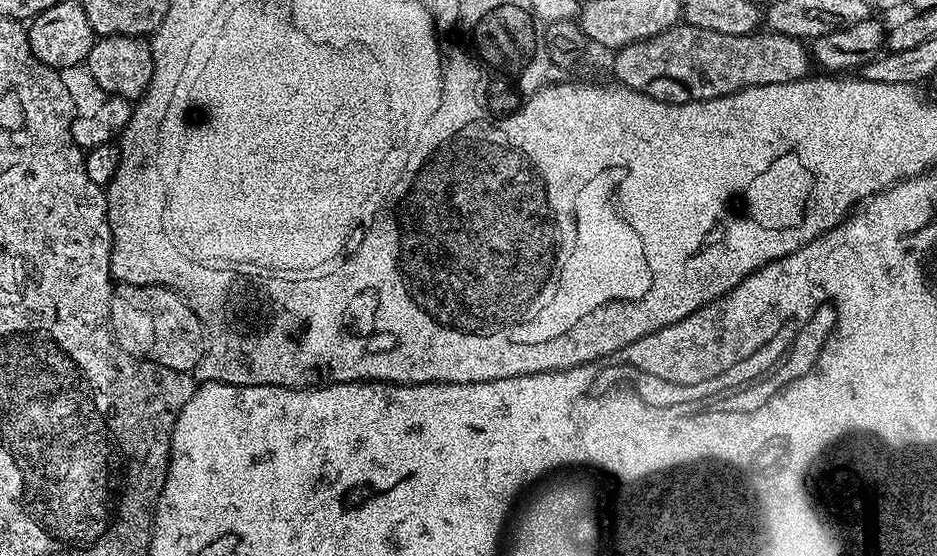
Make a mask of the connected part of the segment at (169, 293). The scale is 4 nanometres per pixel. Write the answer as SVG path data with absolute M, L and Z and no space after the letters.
M121 284L112 293L108 304L109 328L116 344L136 359L148 360L161 368L176 372L193 371L204 353L206 337L200 319L179 293L159 284Z

